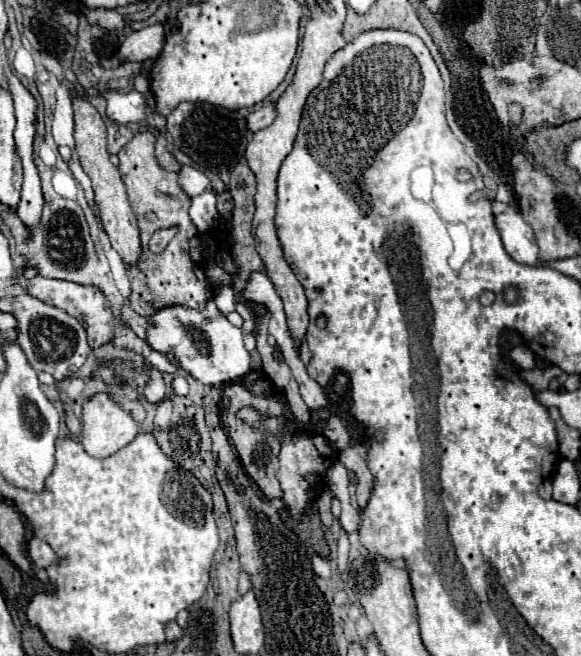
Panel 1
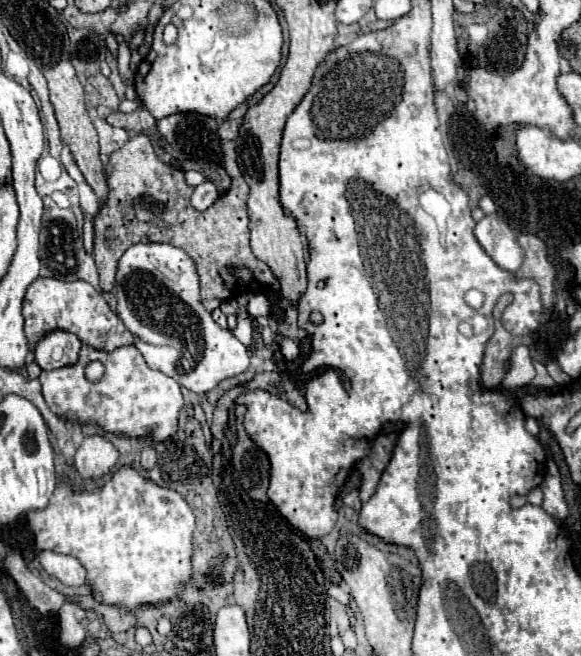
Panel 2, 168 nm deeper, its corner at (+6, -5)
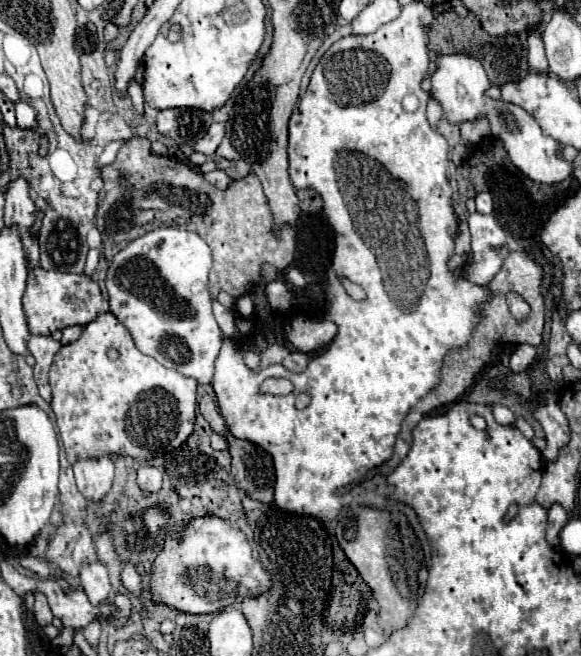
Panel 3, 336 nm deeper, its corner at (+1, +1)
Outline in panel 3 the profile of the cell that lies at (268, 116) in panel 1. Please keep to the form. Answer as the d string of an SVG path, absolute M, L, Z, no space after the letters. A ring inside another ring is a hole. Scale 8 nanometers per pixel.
M213 123L207 129L207 133L193 145L193 151L213 158L215 156L215 149L219 147L223 135L225 135L225 125L223 123Z

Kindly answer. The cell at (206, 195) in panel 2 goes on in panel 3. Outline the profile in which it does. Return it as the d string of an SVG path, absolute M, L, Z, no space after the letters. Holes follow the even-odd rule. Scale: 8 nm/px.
M215 169L215 171L211 171L211 173L205 173L205 179L207 179L211 185L215 185L217 189L227 189L229 183L231 183L231 177L229 177L225 171L221 171L221 169Z

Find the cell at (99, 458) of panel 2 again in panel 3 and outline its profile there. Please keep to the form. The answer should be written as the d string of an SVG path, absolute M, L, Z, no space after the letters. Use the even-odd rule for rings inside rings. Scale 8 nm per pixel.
M109 457L87 459L87 461L77 461L73 465L73 473L77 489L83 493L85 499L103 501L113 485L115 467Z

